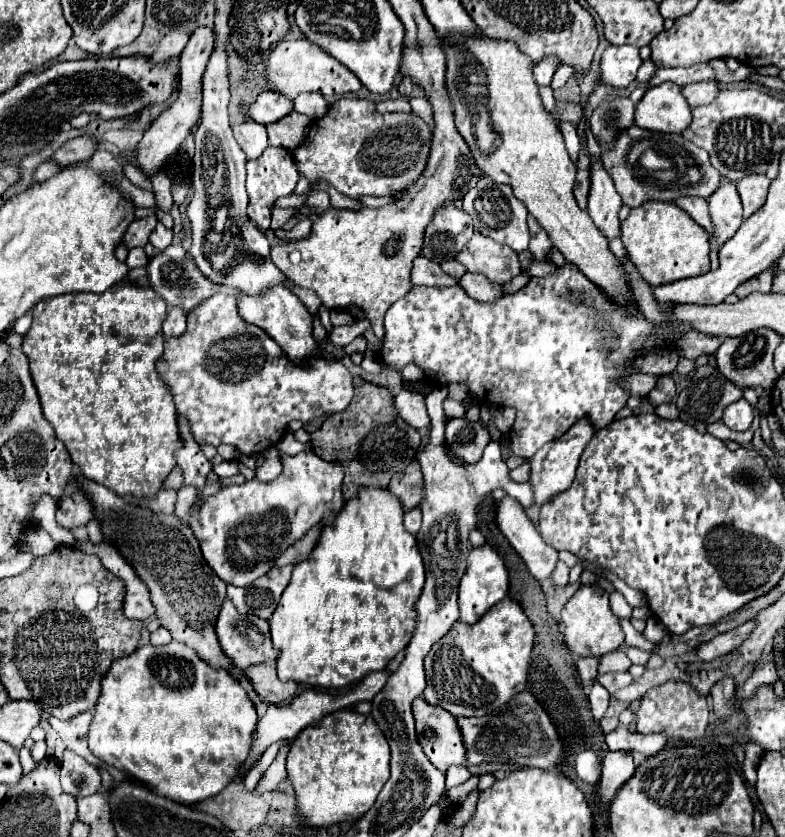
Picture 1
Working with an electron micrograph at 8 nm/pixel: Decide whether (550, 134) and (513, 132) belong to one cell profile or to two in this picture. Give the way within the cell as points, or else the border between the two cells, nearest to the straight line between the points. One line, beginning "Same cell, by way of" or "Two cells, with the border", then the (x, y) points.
Same cell, by way of (531, 129)

